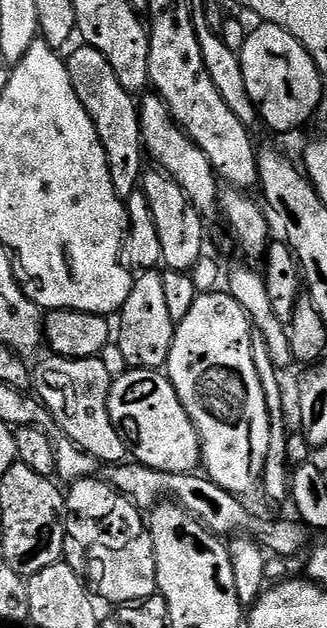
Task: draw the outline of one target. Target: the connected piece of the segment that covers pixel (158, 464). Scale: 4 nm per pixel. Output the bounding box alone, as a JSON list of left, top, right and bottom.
[109,368,203,473]

